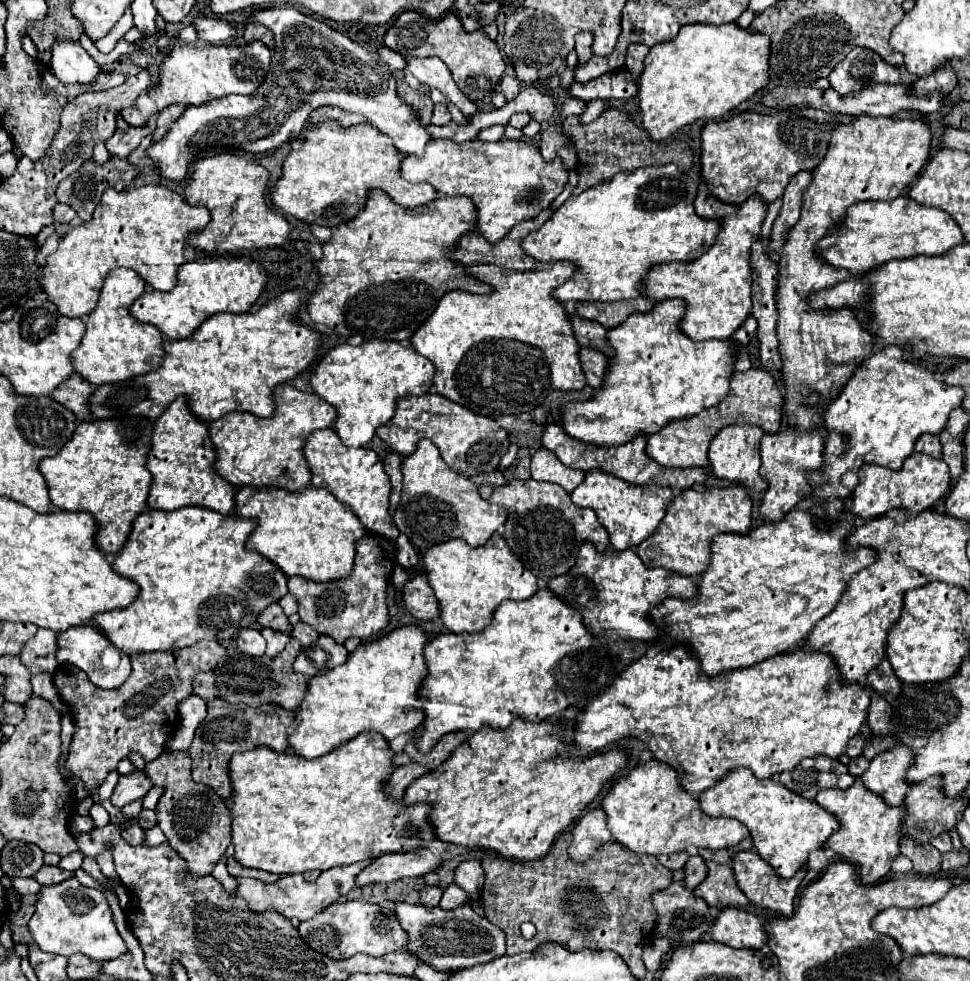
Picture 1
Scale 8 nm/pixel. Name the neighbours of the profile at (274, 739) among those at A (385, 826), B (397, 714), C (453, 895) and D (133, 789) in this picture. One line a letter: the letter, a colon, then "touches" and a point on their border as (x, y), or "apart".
A: touches (246, 751)
B: touches (289, 728)
C: apart
D: apart

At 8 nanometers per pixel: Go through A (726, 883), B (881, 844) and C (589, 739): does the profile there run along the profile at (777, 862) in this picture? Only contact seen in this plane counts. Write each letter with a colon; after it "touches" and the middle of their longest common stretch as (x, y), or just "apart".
A: apart
B: touches (833, 815)
C: touches (734, 769)

